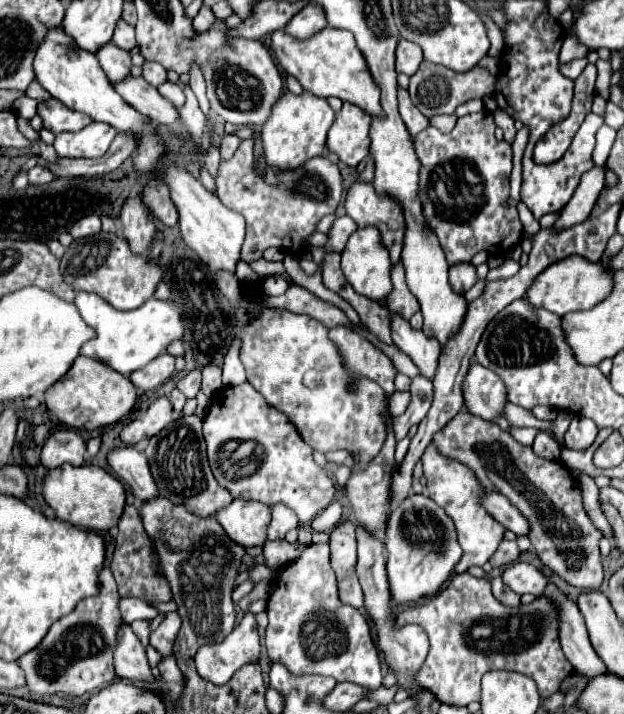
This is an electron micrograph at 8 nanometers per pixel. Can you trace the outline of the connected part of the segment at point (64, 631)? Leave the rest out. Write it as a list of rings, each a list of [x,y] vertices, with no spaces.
[[[102,569],[100,581],[100,595],[80,601],[70,615],[58,619],[50,627],[48,635],[36,649],[32,649],[28,655],[20,659],[20,667],[26,673],[30,691],[38,695],[84,695],[94,693],[102,685],[116,681],[114,647],[118,645],[118,635],[120,627],[124,625],[124,619],[118,609],[120,595],[112,571]]]

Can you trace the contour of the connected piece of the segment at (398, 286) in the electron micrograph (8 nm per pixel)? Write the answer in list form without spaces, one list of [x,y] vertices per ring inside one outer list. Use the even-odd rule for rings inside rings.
[[[398,261],[392,267],[392,283],[394,283],[394,289],[388,295],[388,303],[386,305],[388,305],[390,313],[398,313],[404,319],[410,319],[420,309],[420,305],[418,305],[418,299],[410,293],[408,285],[406,285],[402,261]]]

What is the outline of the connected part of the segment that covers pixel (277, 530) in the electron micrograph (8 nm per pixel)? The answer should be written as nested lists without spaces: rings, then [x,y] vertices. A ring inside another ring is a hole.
[[[282,503],[274,505],[272,507],[272,525],[268,529],[268,539],[274,541],[274,539],[284,539],[284,535],[290,531],[290,529],[296,529],[298,527],[298,517]]]

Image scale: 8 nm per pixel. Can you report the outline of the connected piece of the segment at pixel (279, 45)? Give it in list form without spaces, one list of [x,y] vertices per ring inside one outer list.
[[[326,27],[312,39],[298,41],[280,29],[272,33],[272,51],[276,53],[282,69],[288,75],[294,75],[306,91],[318,97],[338,97],[362,107],[362,111],[366,111],[370,117],[384,117],[380,107],[380,89],[376,87],[374,77],[366,67],[366,59],[358,51],[350,31]]]

